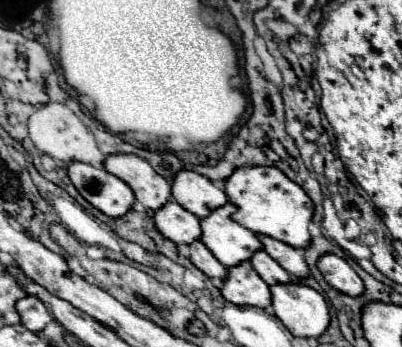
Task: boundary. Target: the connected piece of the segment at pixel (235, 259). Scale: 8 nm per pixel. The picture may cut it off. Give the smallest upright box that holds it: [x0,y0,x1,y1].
[201,202,261,266]

